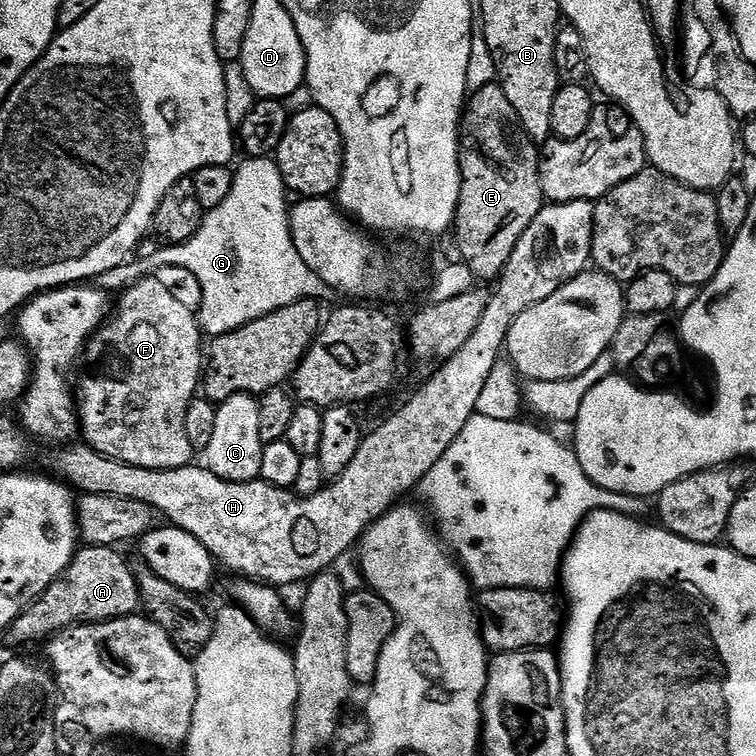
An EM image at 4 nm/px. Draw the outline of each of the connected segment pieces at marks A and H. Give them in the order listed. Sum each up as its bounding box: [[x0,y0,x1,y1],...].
[[3,547,141,648],[48,200,595,590]]

